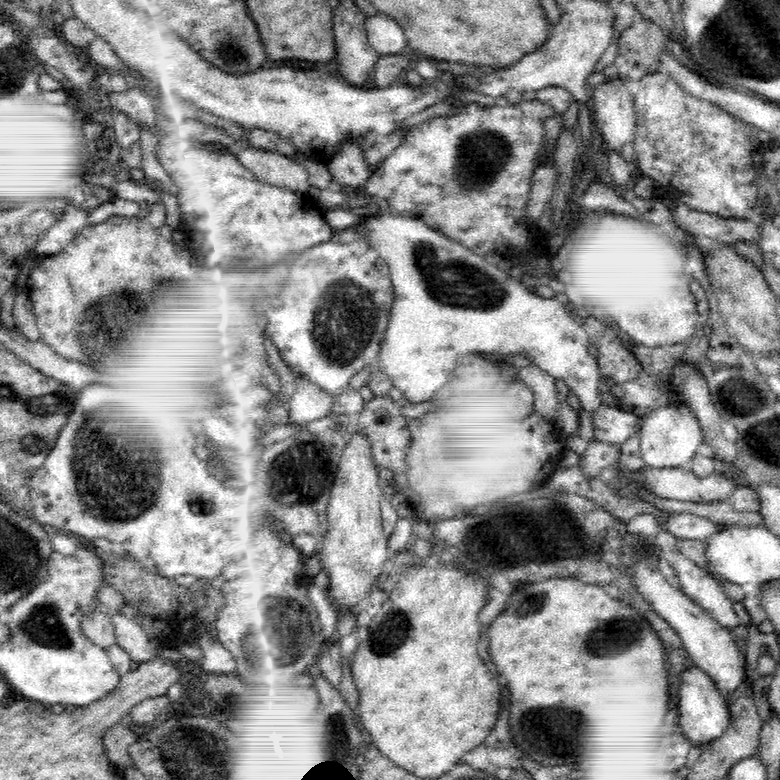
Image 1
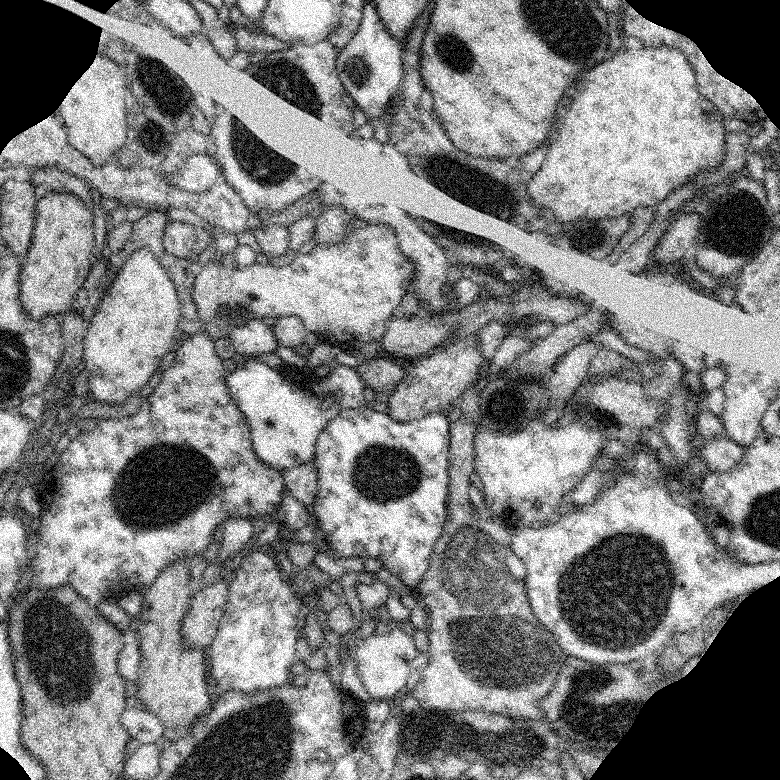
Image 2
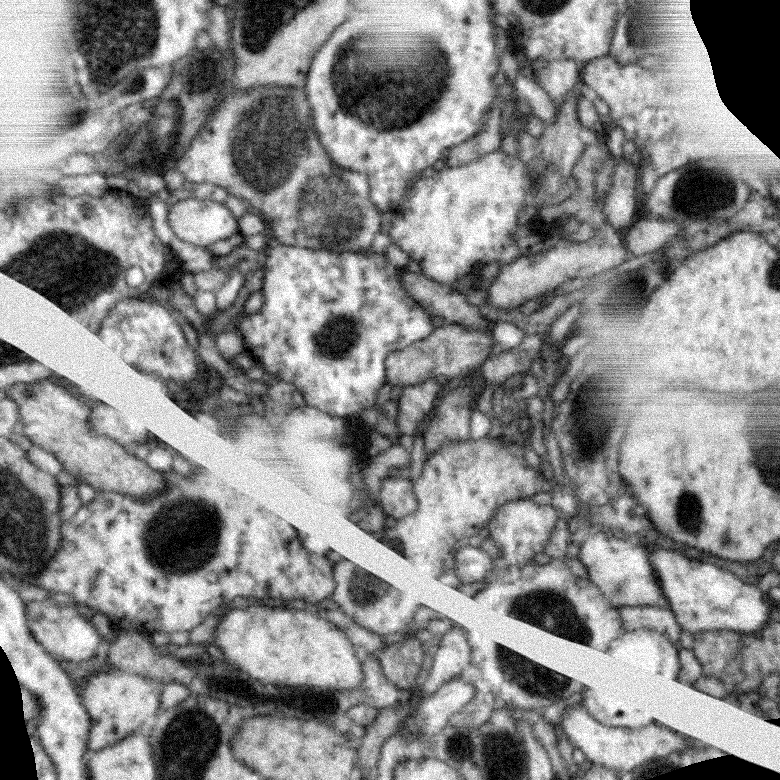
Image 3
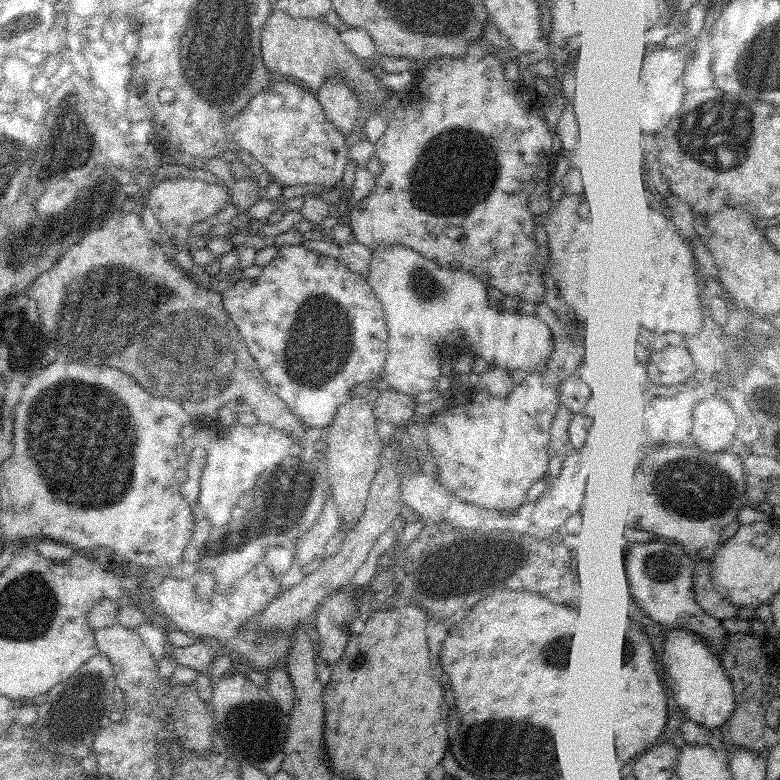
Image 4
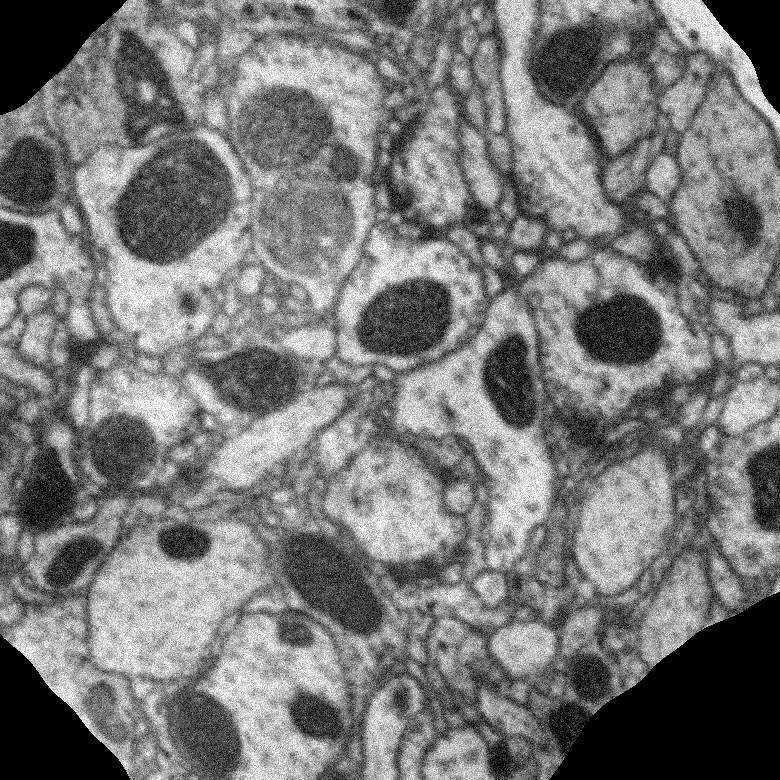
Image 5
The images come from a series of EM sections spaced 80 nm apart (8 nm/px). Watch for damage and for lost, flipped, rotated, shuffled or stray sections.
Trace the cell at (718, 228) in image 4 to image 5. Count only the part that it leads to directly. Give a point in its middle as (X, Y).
(669, 629)

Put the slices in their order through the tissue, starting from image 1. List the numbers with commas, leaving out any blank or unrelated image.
1, 5, 4, 2, 3

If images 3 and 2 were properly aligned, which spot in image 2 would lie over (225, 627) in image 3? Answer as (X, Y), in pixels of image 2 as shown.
(109, 402)

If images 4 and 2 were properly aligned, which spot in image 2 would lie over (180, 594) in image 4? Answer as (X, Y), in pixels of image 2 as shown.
(662, 415)

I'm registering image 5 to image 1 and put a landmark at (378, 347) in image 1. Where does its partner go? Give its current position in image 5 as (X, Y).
(412, 360)

